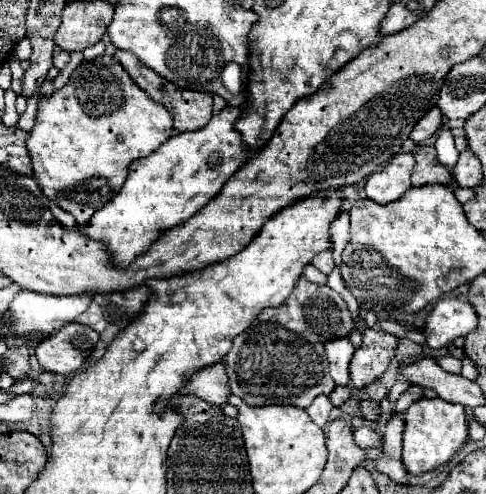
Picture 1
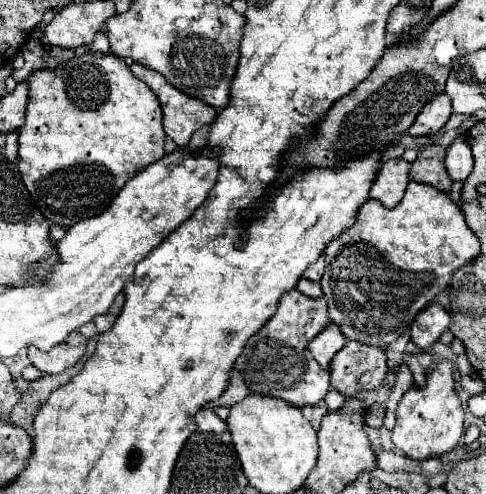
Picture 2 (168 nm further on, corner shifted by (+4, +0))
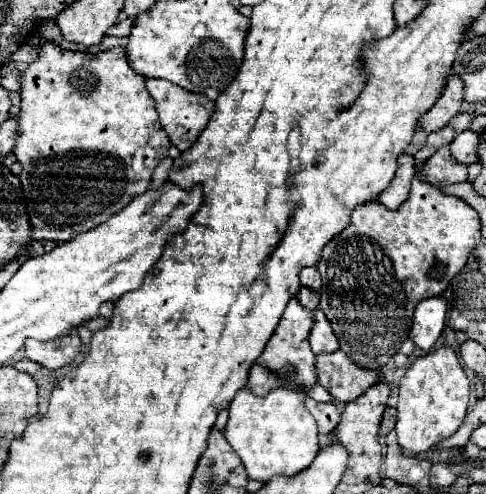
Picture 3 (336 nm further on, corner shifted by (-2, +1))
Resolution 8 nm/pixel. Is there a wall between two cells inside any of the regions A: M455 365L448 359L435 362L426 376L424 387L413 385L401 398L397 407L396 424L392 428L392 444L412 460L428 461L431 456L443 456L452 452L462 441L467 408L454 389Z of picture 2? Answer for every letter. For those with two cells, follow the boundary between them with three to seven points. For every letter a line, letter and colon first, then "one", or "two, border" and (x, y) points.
A: one

